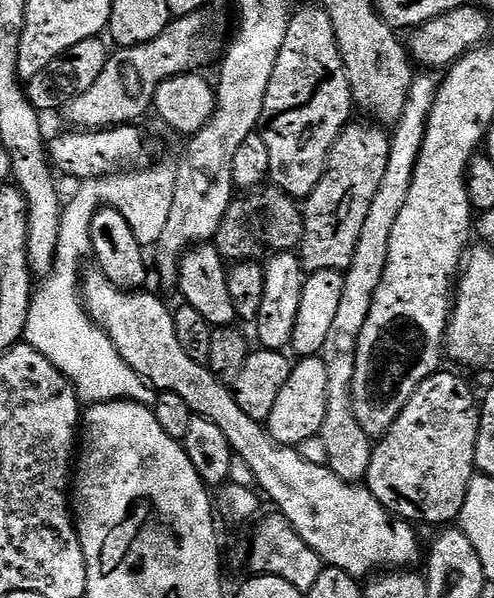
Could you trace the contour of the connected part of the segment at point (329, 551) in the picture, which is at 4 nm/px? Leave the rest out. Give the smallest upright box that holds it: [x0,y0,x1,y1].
[82,272,422,580]

